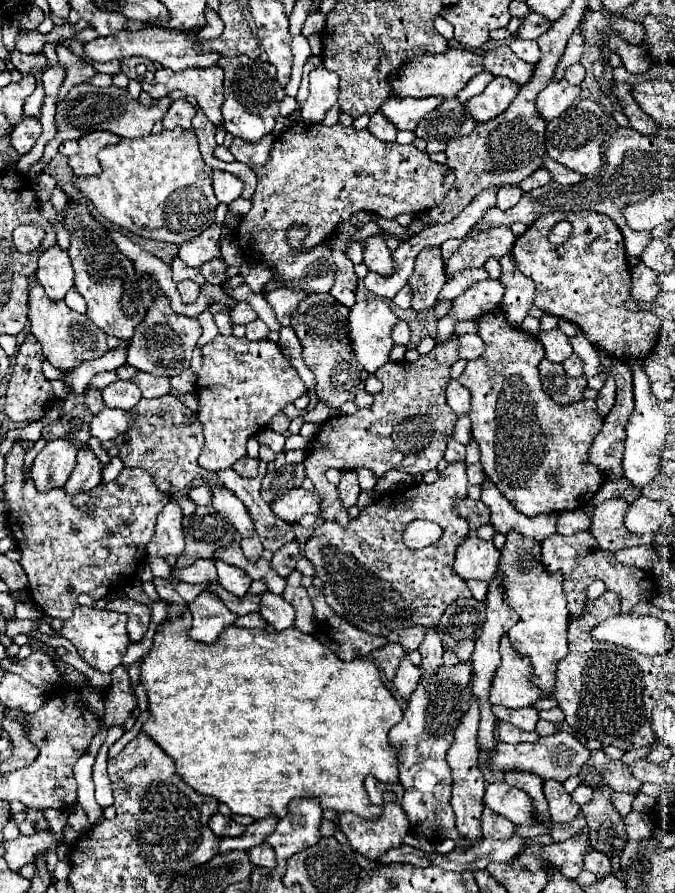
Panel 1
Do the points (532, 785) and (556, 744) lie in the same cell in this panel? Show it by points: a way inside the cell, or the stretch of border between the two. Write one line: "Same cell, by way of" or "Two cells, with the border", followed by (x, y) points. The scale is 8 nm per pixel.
Two cells, with the border (504, 772), (516, 769), (524, 772), (529, 772), (535, 775), (539, 775), (539, 777), (544, 780)

